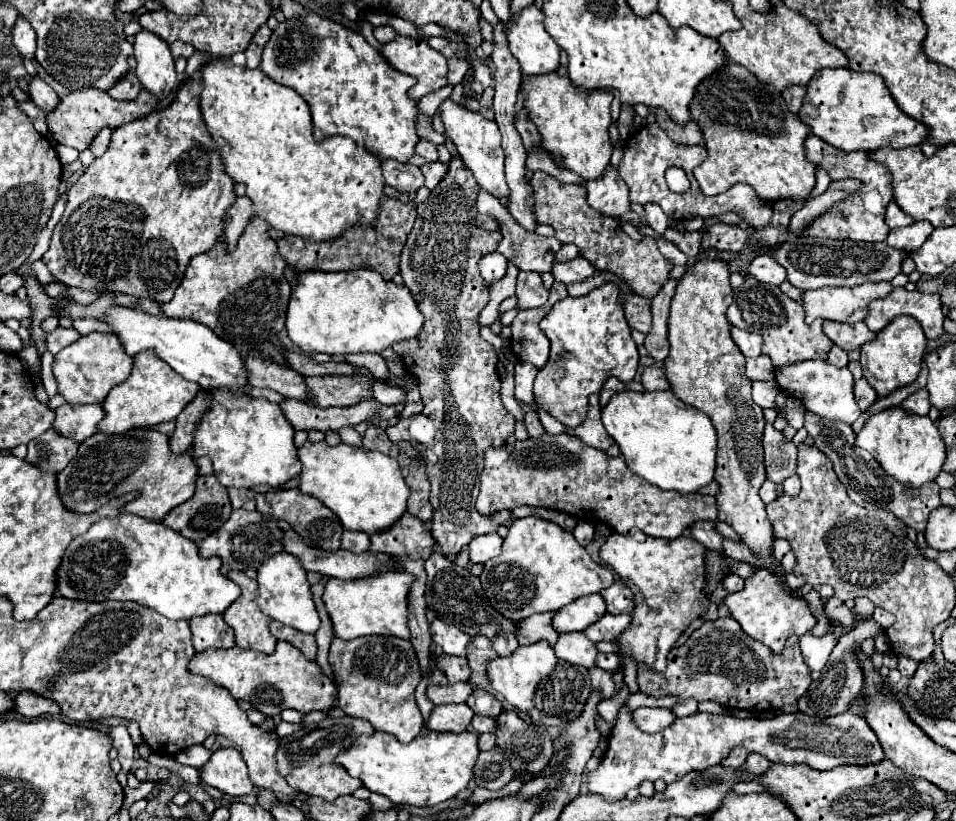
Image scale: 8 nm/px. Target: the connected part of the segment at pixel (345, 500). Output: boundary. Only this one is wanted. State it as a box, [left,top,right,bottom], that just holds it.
[299,441,409,535]

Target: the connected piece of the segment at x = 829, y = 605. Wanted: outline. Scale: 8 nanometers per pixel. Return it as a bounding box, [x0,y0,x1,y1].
[825,597,855,627]

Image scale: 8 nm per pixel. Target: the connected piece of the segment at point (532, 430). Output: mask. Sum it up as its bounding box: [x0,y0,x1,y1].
[525,411,545,437]

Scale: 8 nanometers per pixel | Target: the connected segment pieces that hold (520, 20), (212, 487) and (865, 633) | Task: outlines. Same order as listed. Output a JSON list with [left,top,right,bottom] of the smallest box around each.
[[507,5,559,75],[163,475,233,543],[799,619,883,717]]

